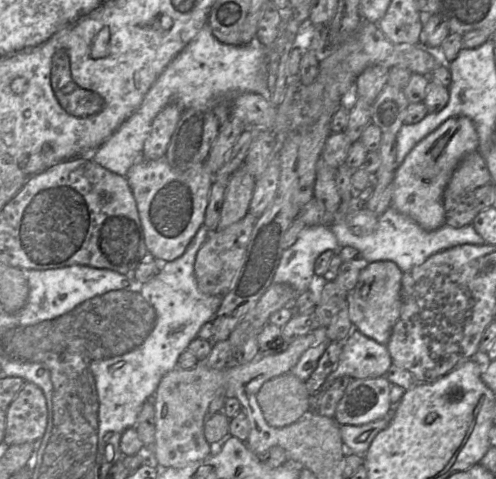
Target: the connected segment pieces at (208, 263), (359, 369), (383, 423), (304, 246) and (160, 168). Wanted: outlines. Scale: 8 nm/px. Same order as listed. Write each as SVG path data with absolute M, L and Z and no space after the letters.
M248 212L244 218L229 227L209 233L208 239L197 253L194 265L197 286L203 294L224 296L234 287L257 219Z
M353 329L343 342L336 368L326 378L320 390L311 396L310 412L318 413L318 400L336 379L343 376L353 379L385 376L391 365L392 358L387 345L382 345Z
M391 414L365 425L340 425L340 433L346 450L364 455L376 435L386 429L390 421Z
M305 227L296 242L283 252L273 278L273 284L289 284L299 294L314 288L314 264L325 251L338 252L340 245L330 227Z
M163 157L153 161L138 159L125 177L136 201L148 253L164 262L181 257L197 231L204 225L215 176L207 169L206 164L179 171L172 168Z

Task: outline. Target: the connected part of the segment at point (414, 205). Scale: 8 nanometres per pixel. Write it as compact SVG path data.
M466 116L447 119L408 153L398 165L393 178L391 206L413 219L424 230L433 231L445 225L444 190L453 172L468 154L476 151L479 137L474 122Z

